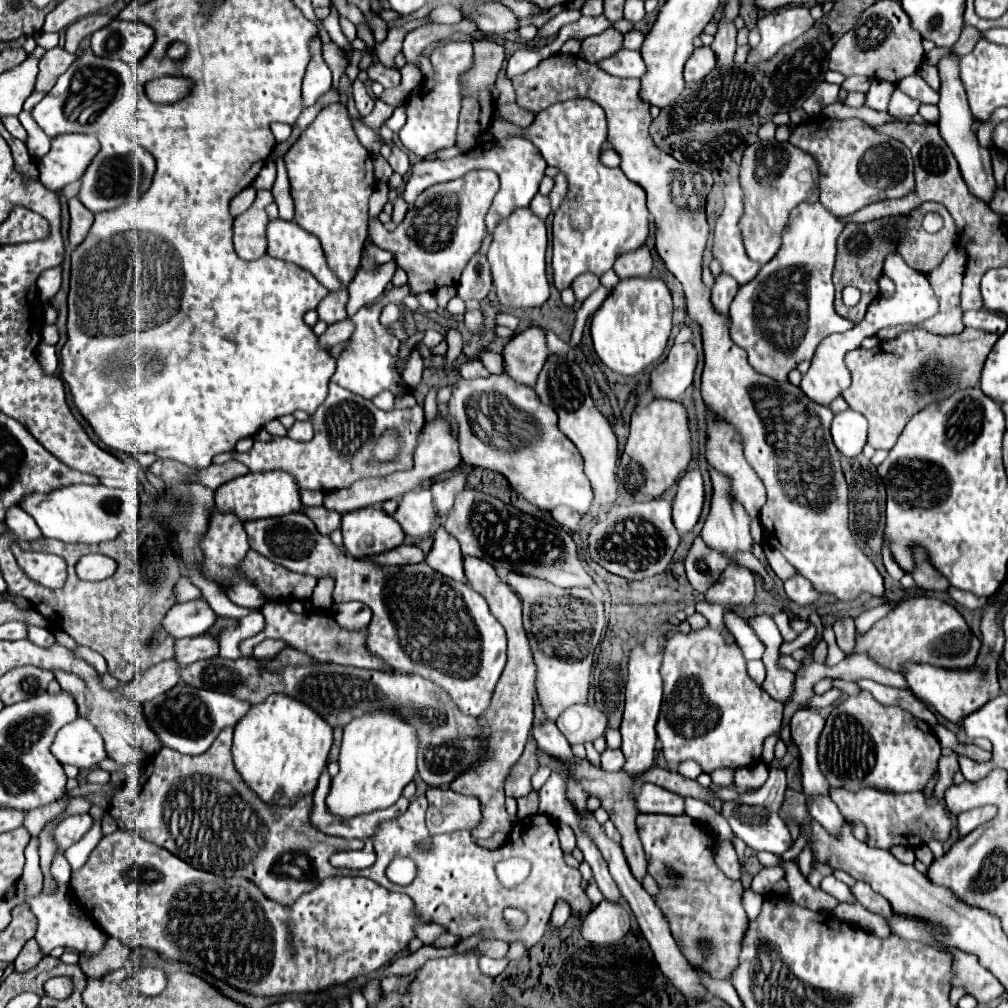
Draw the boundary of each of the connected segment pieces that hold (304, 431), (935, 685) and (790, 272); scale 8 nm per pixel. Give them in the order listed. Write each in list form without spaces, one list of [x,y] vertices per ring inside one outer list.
[[[305,420],[305,422],[295,422],[293,428],[287,432],[293,440],[311,440],[313,436],[313,426],[311,426],[311,420]]]
[[[1005,600],[991,604],[991,608],[987,610],[985,620],[981,622],[981,634],[983,634],[983,646],[981,652],[977,656],[977,662],[967,668],[967,670],[949,670],[949,668],[939,668],[939,666],[931,666],[931,664],[917,664],[917,662],[903,662],[901,664],[901,674],[907,680],[909,690],[923,700],[925,704],[933,706],[943,718],[947,718],[949,722],[961,722],[963,716],[975,712],[975,708],[987,704],[991,698],[999,696],[999,682],[997,682],[997,664],[1003,656],[1003,644],[1005,644],[1005,636],[1003,636],[1003,628],[997,624],[997,612],[1001,610],[1001,606],[1005,604]]]
[[[803,202],[791,212],[791,224],[787,232],[783,232],[783,246],[777,252],[775,260],[767,262],[759,274],[739,288],[733,304],[731,304],[731,340],[747,350],[749,364],[761,372],[767,374],[779,382],[787,380],[787,374],[797,368],[801,360],[811,360],[817,344],[833,334],[833,332],[845,332],[851,330],[855,324],[843,316],[839,316],[833,310],[833,296],[835,288],[831,282],[833,266],[835,266],[835,254],[837,254],[837,238],[843,232],[843,220],[835,216],[831,210],[823,208],[819,202]]]

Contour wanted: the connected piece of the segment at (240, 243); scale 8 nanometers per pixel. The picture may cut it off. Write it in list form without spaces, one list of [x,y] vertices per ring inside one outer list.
[[[257,190],[257,198],[253,206],[235,218],[233,222],[233,244],[235,252],[243,260],[257,260],[265,254],[267,238],[265,230],[269,224],[269,216],[265,208],[273,202],[271,190]]]

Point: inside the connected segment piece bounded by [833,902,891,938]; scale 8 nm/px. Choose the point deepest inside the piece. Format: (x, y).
(868, 920)

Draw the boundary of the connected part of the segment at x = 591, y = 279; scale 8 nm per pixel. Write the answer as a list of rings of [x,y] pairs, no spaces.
[[[583,274],[571,284],[571,288],[575,290],[577,300],[585,300],[587,296],[591,296],[599,288],[599,278],[595,274]]]

